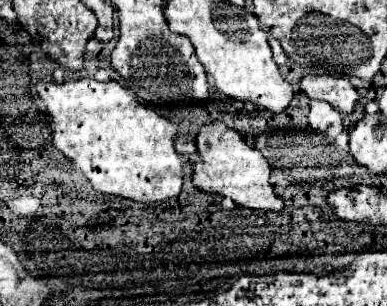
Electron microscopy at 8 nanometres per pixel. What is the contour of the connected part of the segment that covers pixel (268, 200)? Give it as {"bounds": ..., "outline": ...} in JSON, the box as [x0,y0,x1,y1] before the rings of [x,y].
{"bounds":[193,121,283,211],"outline":[[[211,121],[199,127],[197,139],[197,155],[199,161],[193,163],[193,185],[203,191],[221,193],[223,197],[231,197],[241,207],[263,209],[263,211],[281,211],[283,201],[275,195],[269,175],[271,167],[259,149],[253,149],[243,135],[235,129],[227,127],[223,121]]]}

